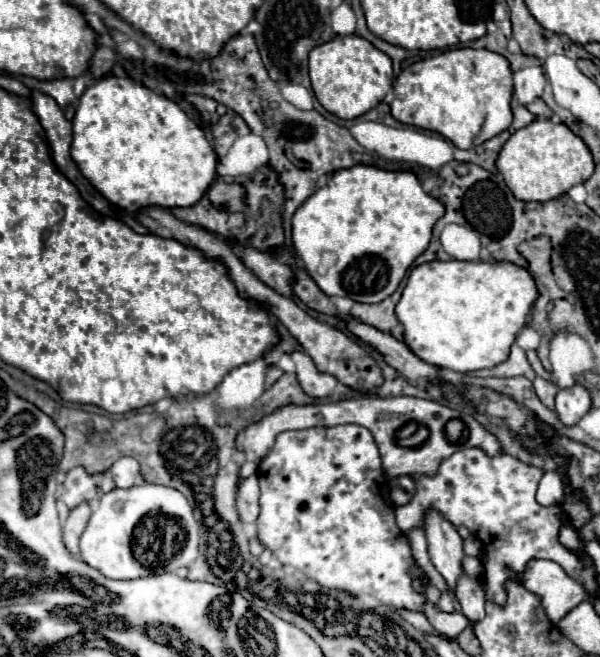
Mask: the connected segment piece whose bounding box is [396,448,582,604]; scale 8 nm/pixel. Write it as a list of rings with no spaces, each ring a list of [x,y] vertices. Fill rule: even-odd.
[[[468,448],[468,450],[460,450],[456,454],[452,454],[452,458],[446,458],[440,466],[440,474],[436,478],[414,478],[416,480],[416,496],[412,498],[410,504],[406,506],[398,506],[396,508],[396,524],[402,532],[408,532],[414,526],[422,526],[424,520],[424,512],[432,506],[436,510],[440,510],[446,520],[450,520],[456,528],[458,526],[466,526],[470,532],[474,532],[482,544],[484,544],[484,580],[486,580],[486,590],[488,596],[492,596],[492,600],[496,604],[504,604],[504,582],[508,578],[516,580],[514,574],[524,570],[524,564],[528,562],[528,558],[546,558],[552,560],[556,564],[560,564],[568,576],[578,578],[582,572],[582,562],[558,542],[558,530],[560,530],[560,508],[552,506],[552,508],[544,508],[536,502],[536,486],[542,478],[542,470],[528,466],[508,454],[498,454],[488,458],[482,450],[476,448]]]

